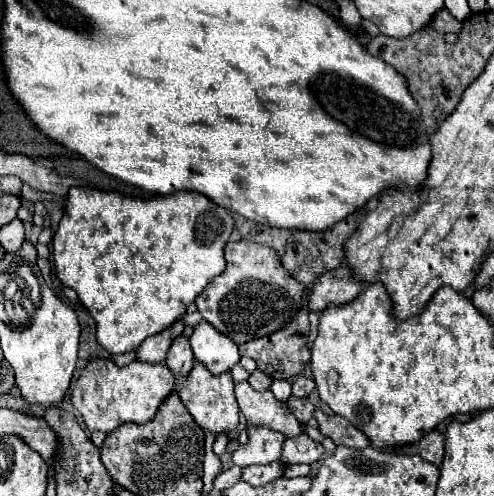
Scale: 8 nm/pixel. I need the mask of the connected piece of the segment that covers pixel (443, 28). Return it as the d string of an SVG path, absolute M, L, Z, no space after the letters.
M444 8L444 10L440 10L440 12L434 16L432 28L438 30L438 32L442 32L442 34L448 34L448 32L460 34L460 30L462 30L462 22L456 20L456 18Z

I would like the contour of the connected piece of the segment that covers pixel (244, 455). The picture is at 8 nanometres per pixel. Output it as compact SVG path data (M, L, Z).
M246 422L248 438L246 446L240 446L232 460L238 466L250 466L250 464L270 464L274 460L280 460L280 444L284 442L284 436L280 432L274 432L264 426L254 426Z

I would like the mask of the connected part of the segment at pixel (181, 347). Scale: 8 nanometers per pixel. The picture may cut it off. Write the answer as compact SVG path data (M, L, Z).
M178 336L172 342L168 356L166 356L166 366L172 370L172 374L176 378L186 378L190 374L190 370L194 366L194 356L192 356L186 336Z

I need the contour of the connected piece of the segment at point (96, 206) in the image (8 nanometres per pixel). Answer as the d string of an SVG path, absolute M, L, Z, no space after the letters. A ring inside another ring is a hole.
M74 186L70 188L68 192L68 200L66 200L66 210L64 210L64 216L60 220L60 226L54 234L54 240L52 240L52 262L54 262L54 274L56 278L72 288L80 302L86 306L88 314L94 318L96 322L96 340L98 344L110 352L110 354L120 354L120 352L132 352L136 350L148 336L154 336L162 330L166 330L168 326L172 326L184 312L186 312L186 306L194 302L194 298L206 288L206 284L216 278L218 274L224 272L224 244L230 236L230 232L234 230L234 220L232 220L232 214L222 208L222 206L216 206L214 202L210 202L206 196L202 194L196 194L196 192L186 192L186 190L180 190L180 192L174 192L174 194L168 194L168 196L154 196L154 198L132 198L132 196L124 196L124 194L118 194L118 192L106 192L106 190L96 190L96 188L80 188L80 186Z

